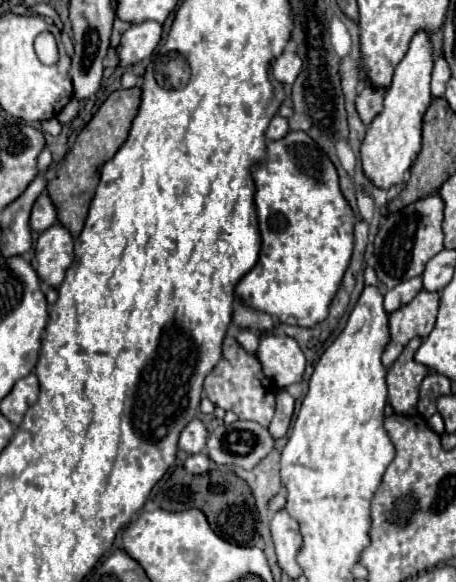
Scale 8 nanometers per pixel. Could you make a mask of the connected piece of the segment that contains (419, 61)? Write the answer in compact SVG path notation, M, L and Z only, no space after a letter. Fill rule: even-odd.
M418 32L406 56L396 66L390 88L384 90L384 110L368 126L366 138L360 146L360 160L364 176L382 190L398 186L408 176L410 166L414 164L420 152L420 132L422 116L432 102L430 96L430 74L432 74L432 46L426 32Z

